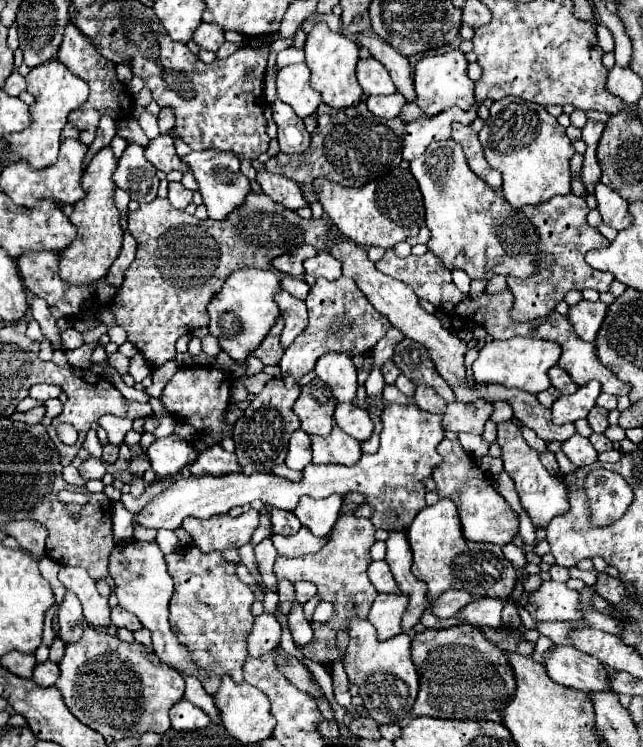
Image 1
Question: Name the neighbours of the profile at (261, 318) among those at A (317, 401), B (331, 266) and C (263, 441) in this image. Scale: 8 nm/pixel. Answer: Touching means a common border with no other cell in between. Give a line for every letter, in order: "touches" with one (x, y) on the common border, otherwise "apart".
A: apart
B: apart
C: apart

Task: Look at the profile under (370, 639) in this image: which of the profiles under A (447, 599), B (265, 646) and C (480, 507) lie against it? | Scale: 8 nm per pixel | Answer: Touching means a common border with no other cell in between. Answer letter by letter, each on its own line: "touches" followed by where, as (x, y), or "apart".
A: apart
B: apart
C: apart

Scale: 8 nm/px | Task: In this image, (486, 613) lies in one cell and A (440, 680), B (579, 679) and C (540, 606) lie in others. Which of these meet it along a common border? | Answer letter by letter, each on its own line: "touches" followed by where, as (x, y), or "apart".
A: touches (468, 624)
B: apart
C: apart

